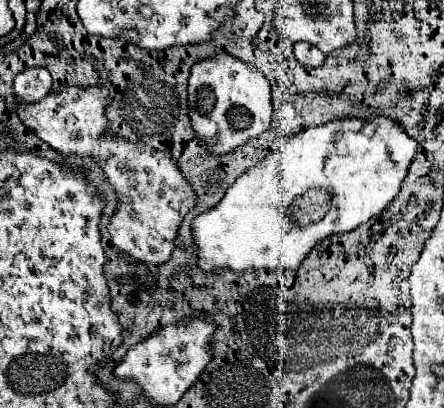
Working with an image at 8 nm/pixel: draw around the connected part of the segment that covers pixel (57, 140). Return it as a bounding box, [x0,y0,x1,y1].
[19,86,197,263]

